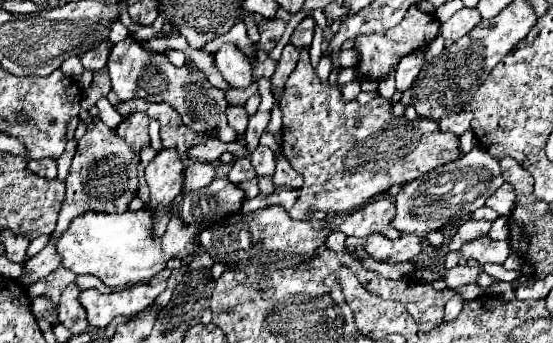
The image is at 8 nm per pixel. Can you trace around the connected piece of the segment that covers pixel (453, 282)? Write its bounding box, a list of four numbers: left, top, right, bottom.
[443,266,481,290]

